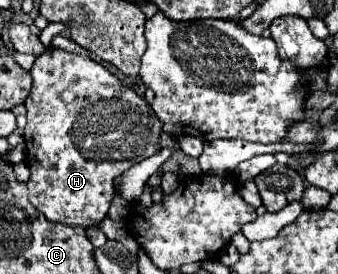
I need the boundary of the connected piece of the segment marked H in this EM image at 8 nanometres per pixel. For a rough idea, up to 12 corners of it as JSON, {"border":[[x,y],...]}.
{"border":[[36,58],[28,200],[96,226],[162,122],[104,64]]}

